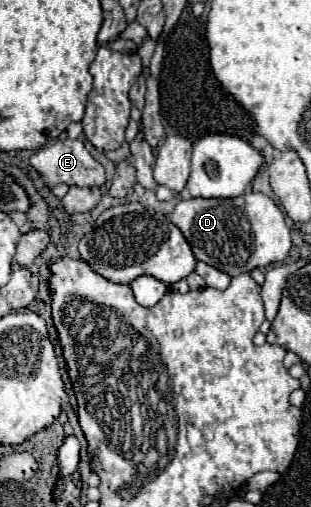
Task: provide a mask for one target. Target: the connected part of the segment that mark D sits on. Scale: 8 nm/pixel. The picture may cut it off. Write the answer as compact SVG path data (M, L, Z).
M246 191L234 199L180 201L172 211L170 221L182 231L198 261L204 261L230 277L282 261L292 247L282 209L268 195L258 191Z

